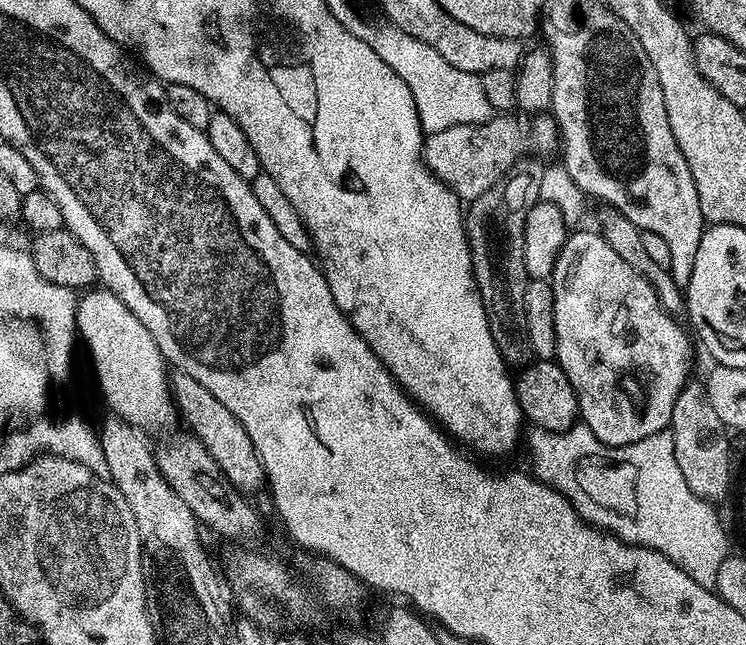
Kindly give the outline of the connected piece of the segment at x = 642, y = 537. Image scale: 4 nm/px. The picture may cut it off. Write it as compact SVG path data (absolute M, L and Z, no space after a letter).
M577 422L565 432L532 428L529 433L526 444L528 440L528 456L532 459L533 468L531 471L537 480L564 495L584 521L628 544L637 544L670 558L670 562L690 574L694 582L704 588L715 589L718 570L730 554L728 536L720 525L719 514L712 509L715 507L707 500L699 500L694 490L686 486L686 478L682 478L682 470L678 470L678 458L674 458L671 431L650 434L650 438L642 438L642 442L630 442L617 448L598 442L598 438L594 438L592 431L583 422Z

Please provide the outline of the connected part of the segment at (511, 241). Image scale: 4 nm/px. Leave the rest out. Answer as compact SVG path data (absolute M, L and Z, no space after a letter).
M525 158L519 160L508 172L504 179L499 180L492 187L491 195L498 200L503 200L510 209L506 214L506 230L508 232L507 252L502 260L500 268L490 262L490 250L482 238L482 226L484 214L481 201L473 201L467 209L465 227L468 234L468 247L471 250L472 273L478 286L479 296L482 298L483 309L486 310L487 322L490 326L490 334L503 356L504 363L513 367L524 367L531 363L531 349L520 337L513 334L514 318L512 310L517 309L519 296L528 289L529 274L525 266L525 220L528 217L528 209L539 203L542 193L540 187L544 184L544 168L539 159Z

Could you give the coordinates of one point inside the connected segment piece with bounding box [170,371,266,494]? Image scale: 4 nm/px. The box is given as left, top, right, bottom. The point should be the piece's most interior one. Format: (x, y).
(225, 438)

